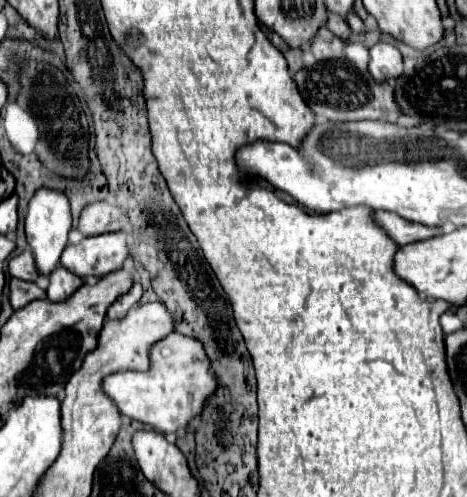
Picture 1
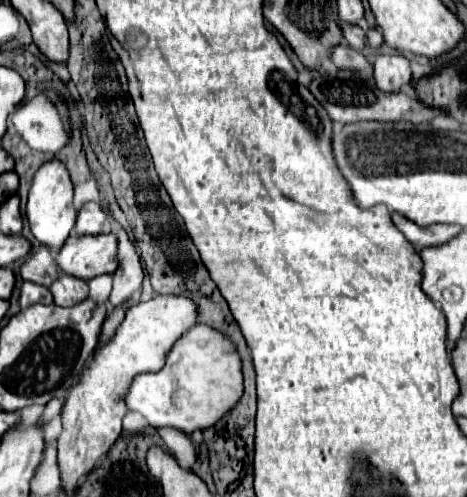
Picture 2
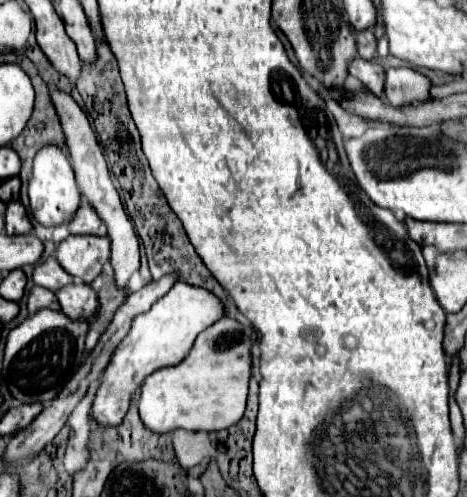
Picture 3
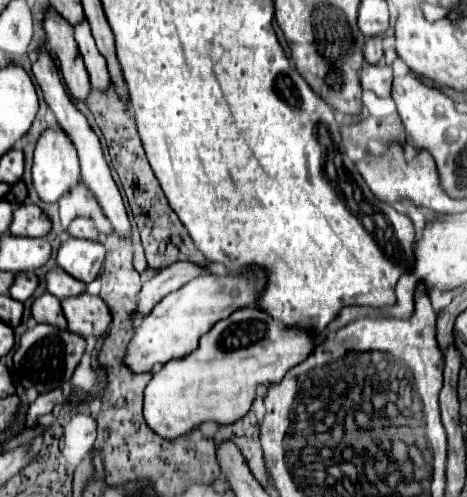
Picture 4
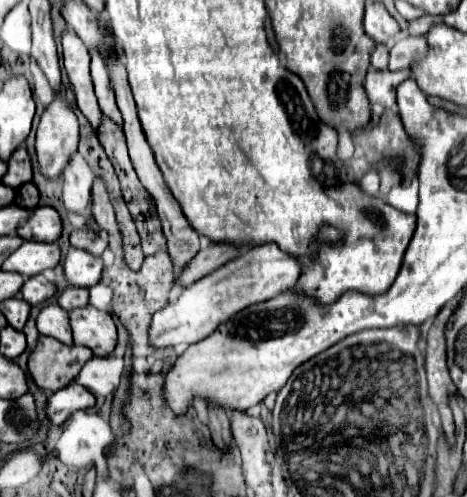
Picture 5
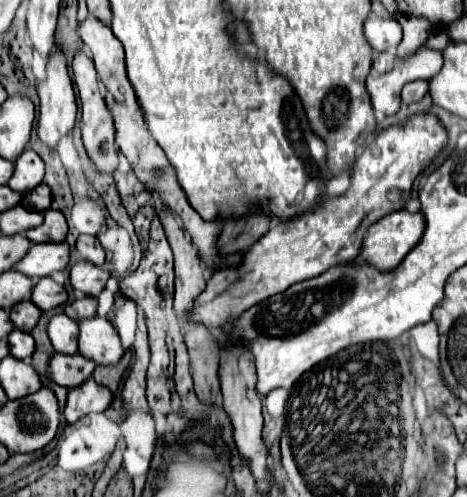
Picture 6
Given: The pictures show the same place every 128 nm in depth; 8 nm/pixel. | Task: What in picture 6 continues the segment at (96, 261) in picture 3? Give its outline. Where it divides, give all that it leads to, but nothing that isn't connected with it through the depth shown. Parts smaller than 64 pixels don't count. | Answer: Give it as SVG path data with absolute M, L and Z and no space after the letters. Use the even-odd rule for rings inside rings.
M84 260L76 262L70 268L70 284L76 290L90 294L90 296L96 296L104 288L108 278L110 278L108 270L104 270L102 266L96 266L96 264L88 264Z

